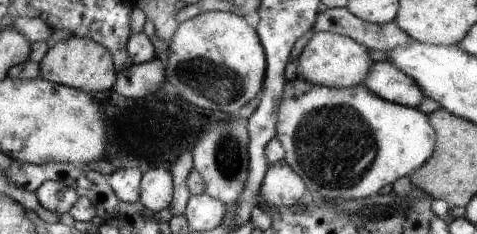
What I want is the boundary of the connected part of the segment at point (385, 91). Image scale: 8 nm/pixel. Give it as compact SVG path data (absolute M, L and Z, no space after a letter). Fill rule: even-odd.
M375 61L362 86L385 100L406 107L419 108L427 97L424 89L411 76L388 61Z

